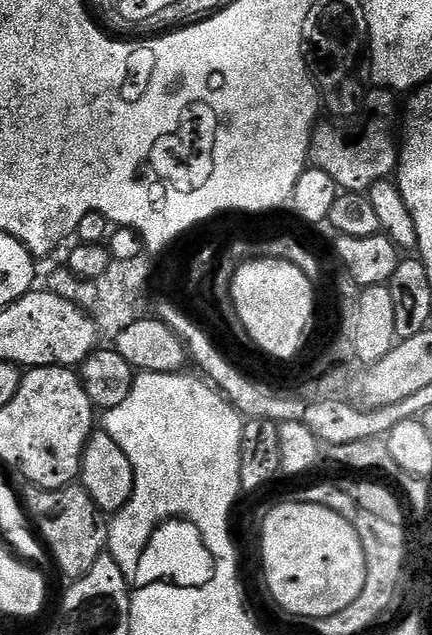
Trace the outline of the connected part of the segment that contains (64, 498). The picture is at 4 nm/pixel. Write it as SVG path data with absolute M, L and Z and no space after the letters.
M30 485L24 486L24 488L24 491L21 491L21 506L28 520L33 524L34 530L36 527L40 537L47 542L47 547L51 550L51 555L55 558L60 573L68 575L68 580L71 581L87 575L89 569L93 569L93 561L97 561L97 557L104 555L107 547L109 523L104 512L99 510L97 504L89 497L89 493L79 485L62 487L56 491L45 491L41 487Z

